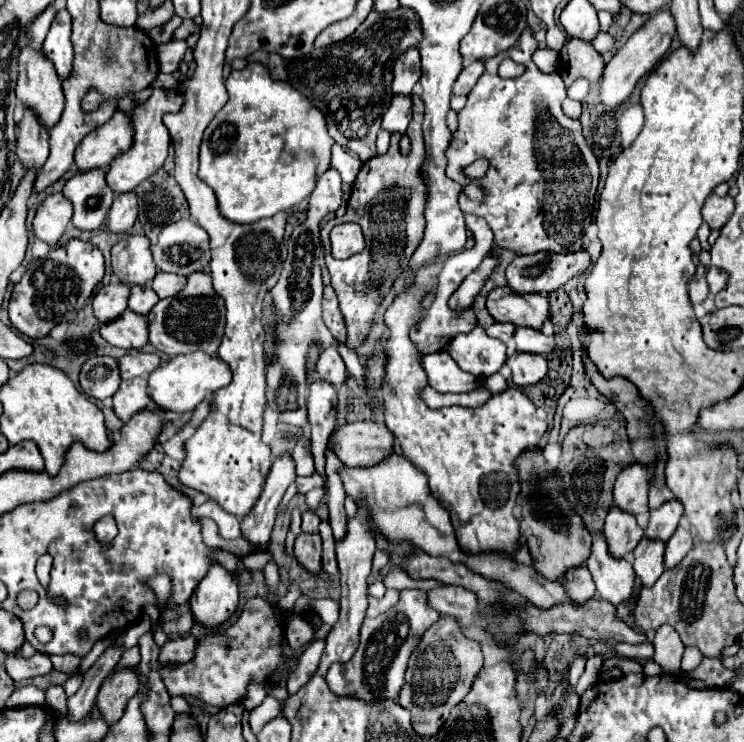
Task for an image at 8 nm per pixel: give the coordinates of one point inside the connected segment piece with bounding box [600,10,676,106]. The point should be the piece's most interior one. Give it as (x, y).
(649, 43)

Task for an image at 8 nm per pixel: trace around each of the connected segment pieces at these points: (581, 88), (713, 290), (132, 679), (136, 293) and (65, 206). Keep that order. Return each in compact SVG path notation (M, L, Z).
M576 80L576 82L568 88L568 98L570 98L570 100L582 102L586 94L588 94L588 82L586 82L586 80Z
M710 266L708 272L706 272L706 282L708 282L708 288L710 288L710 294L718 294L726 284L728 284L728 274L716 266Z
M122 668L114 670L102 684L96 706L102 712L102 718L108 724L114 724L122 718L122 712L132 696L140 690L140 680L136 668Z
M132 286L128 308L138 314L148 314L158 300L160 298L156 296L156 292L150 286Z
M52 192L44 198L44 202L38 206L34 216L34 234L44 240L46 244L56 244L62 232L66 230L66 224L70 222L74 210L72 202L64 198L62 192Z

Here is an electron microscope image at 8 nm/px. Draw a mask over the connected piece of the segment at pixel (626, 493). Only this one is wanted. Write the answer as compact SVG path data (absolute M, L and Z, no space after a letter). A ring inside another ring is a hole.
M632 462L624 466L614 484L614 504L634 516L648 512L648 466Z

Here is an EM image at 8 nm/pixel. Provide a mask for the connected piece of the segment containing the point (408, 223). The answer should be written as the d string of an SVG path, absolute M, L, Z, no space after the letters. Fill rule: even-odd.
M414 96L414 118L406 130L412 142L410 154L402 156L398 152L400 134L392 134L388 154L370 158L366 164L362 164L358 178L352 186L346 214L334 220L334 222L350 222L350 220L358 222L364 232L366 248L360 254L350 256L348 260L334 262L334 258L330 258L330 246L328 246L330 226L322 230L326 268L332 278L332 288L338 294L338 306L348 330L346 346L354 352L366 342L380 302L390 292L394 280L406 272L408 260L424 234L424 182L420 182L420 162L424 160L422 114L424 114L424 104L418 96Z

